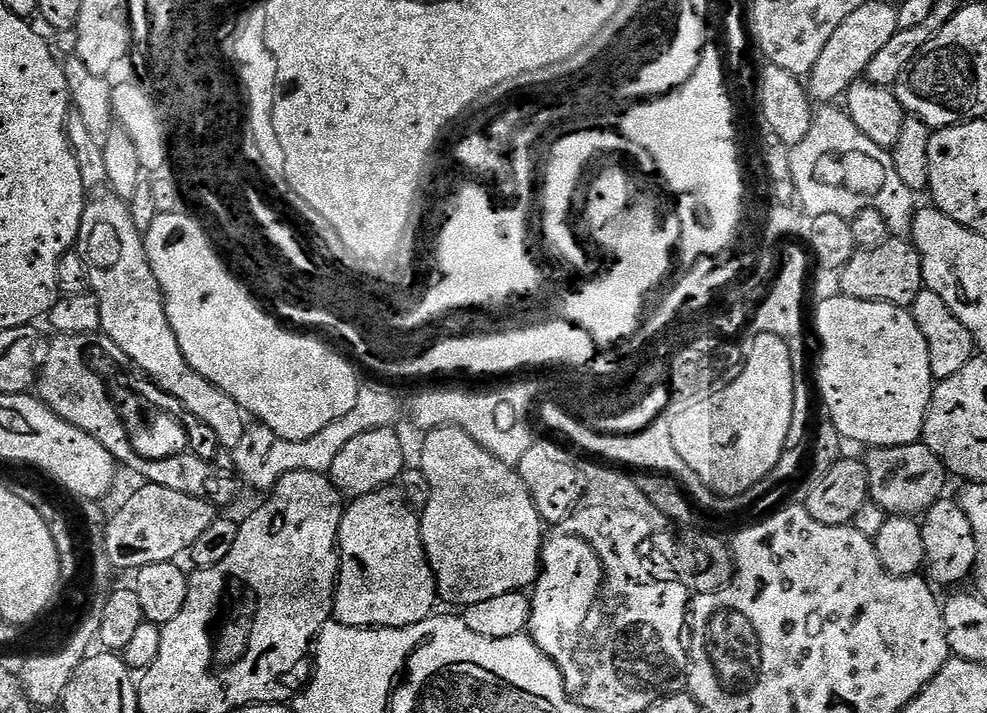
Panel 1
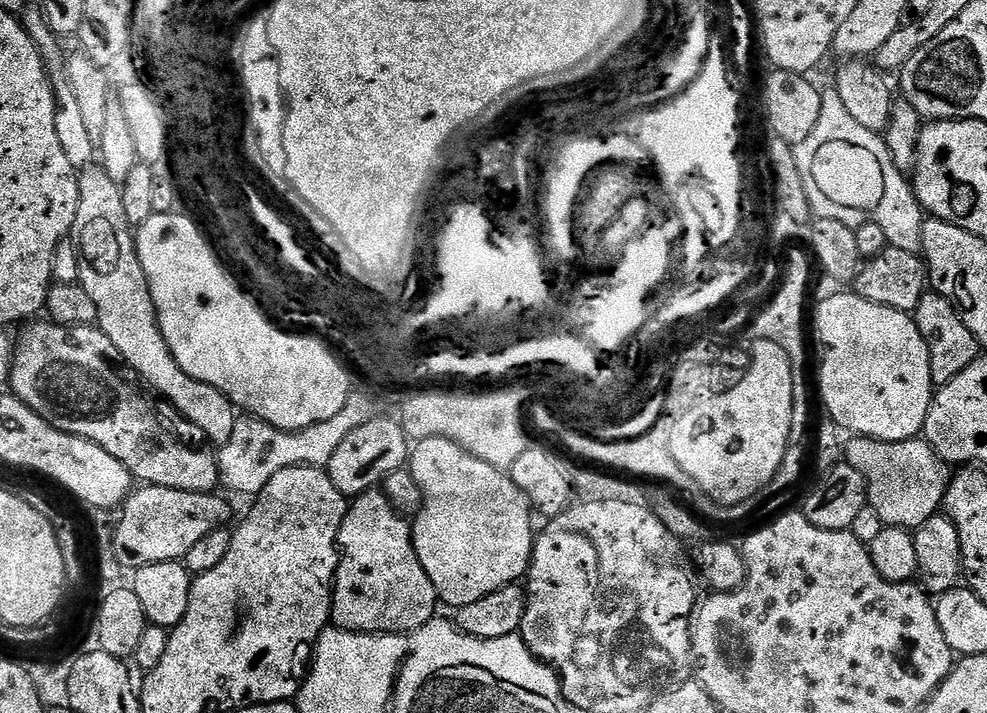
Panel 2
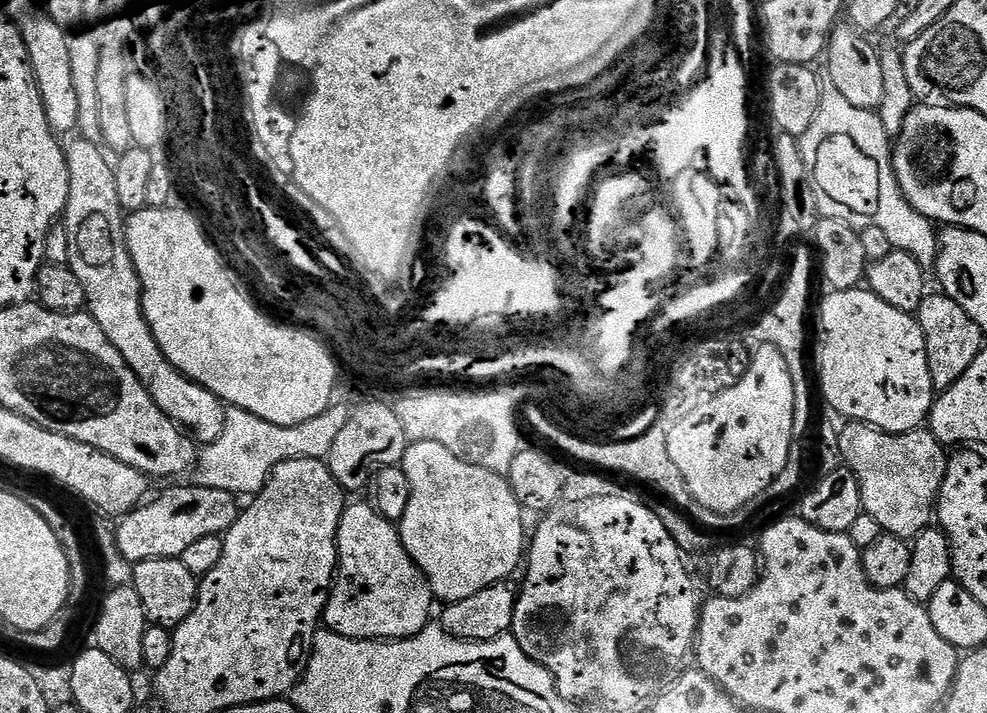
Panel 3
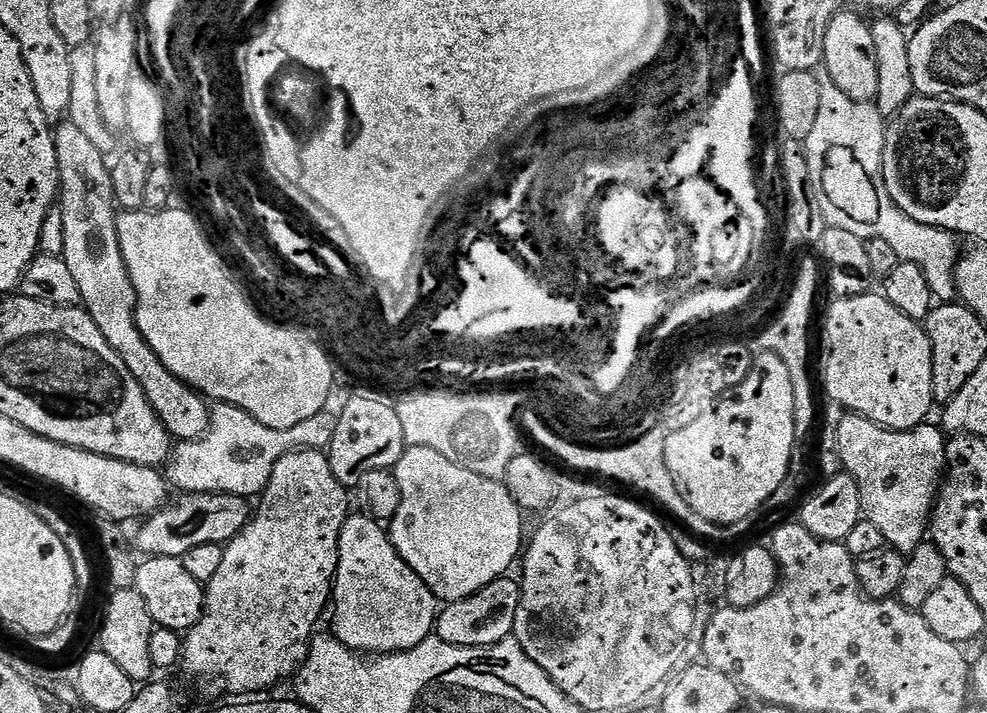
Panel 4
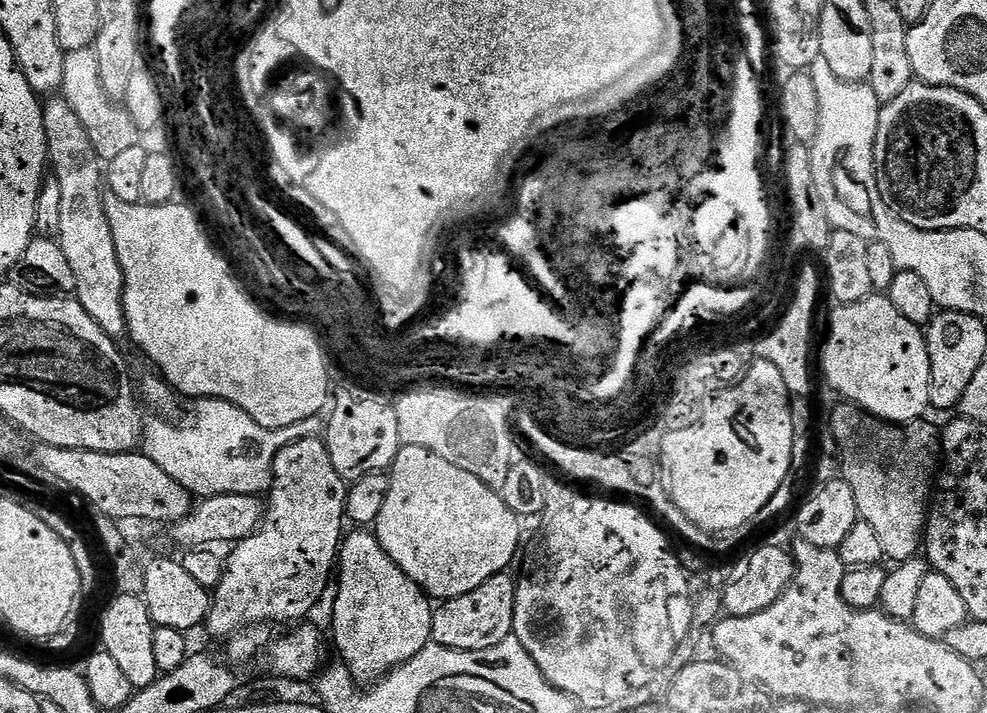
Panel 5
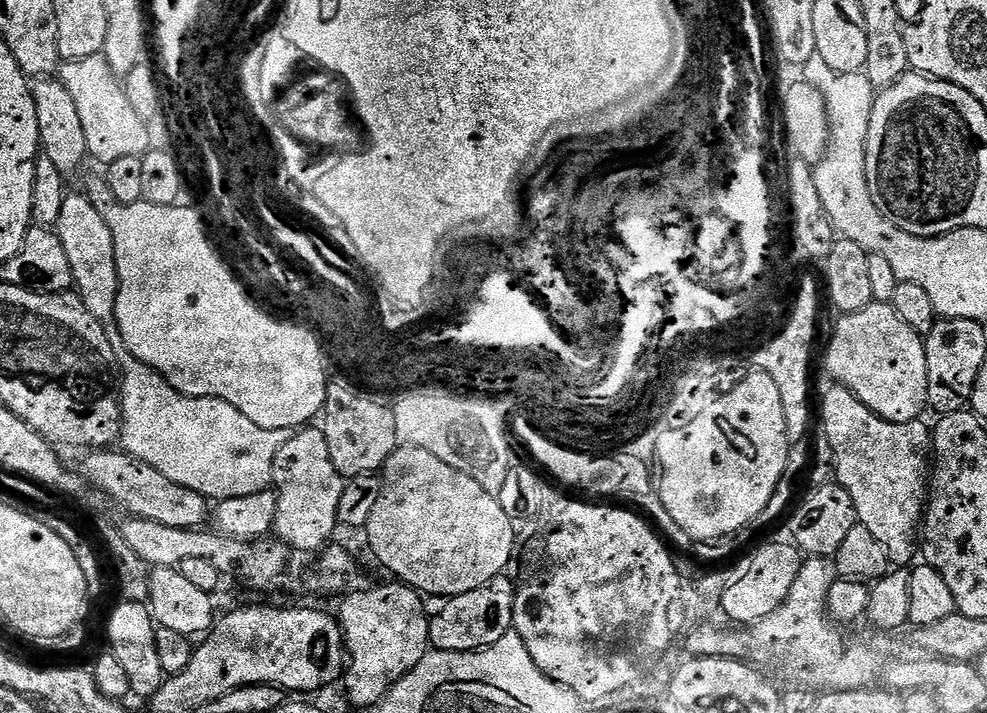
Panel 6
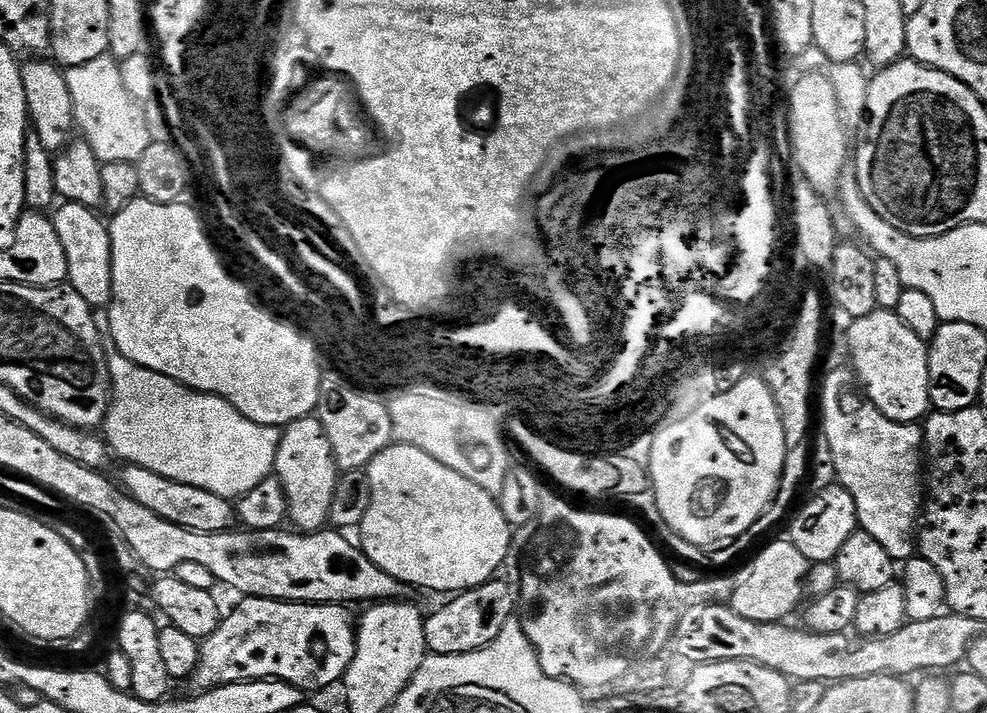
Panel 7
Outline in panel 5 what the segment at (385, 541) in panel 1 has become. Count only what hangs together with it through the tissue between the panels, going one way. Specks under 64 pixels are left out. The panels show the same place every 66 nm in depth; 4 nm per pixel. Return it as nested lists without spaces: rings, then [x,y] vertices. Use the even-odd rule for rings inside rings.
[[[352,530],[343,537],[338,553],[338,580],[340,576],[340,585],[336,588],[336,601],[332,604],[332,636],[330,632],[330,640],[336,643],[336,648],[340,651],[339,659],[347,664],[348,672],[352,675],[357,685],[368,686],[377,680],[383,680],[392,673],[400,664],[410,662],[414,658],[414,654],[429,644],[432,638],[432,613],[434,611],[433,601],[427,592],[423,592],[418,586],[418,582],[414,582],[410,577],[396,565],[394,558],[390,558],[390,554],[386,554],[386,550],[382,550],[382,546],[378,542],[378,538],[368,530]]]

